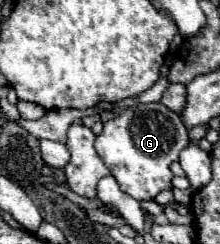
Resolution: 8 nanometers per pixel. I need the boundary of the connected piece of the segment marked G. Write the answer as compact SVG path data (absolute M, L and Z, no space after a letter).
M162 102L138 104L114 120L104 124L104 130L96 136L96 152L120 184L122 192L136 200L152 200L160 190L172 188L170 164L178 160L180 150L188 144L188 130L180 116L168 110Z

